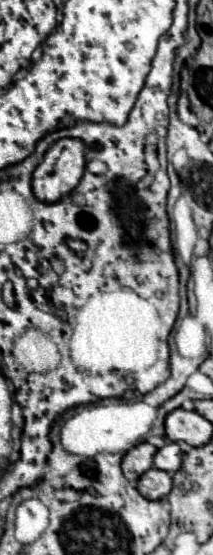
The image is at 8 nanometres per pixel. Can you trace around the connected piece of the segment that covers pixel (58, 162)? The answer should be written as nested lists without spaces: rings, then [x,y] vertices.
[[[60,139],[56,141],[44,155],[44,161],[34,169],[34,179],[32,179],[32,191],[34,197],[42,203],[54,203],[62,201],[64,193],[70,195],[76,185],[80,183],[84,175],[86,159],[84,159],[84,143],[80,139]]]

